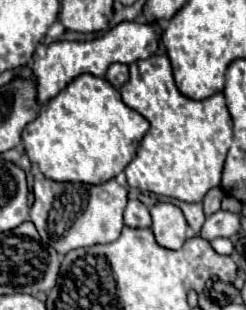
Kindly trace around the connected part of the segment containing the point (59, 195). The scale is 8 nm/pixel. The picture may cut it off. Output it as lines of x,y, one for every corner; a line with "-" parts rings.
39,178
35,180
33,194
35,194
35,202
31,206
31,222
35,224
41,240
45,244
51,244
51,248
55,248
61,256
77,248
113,242
119,238
123,230
123,210
127,206
127,188
119,186
117,180
109,180
99,186
91,186
91,184
87,186
79,182
53,182
47,178

